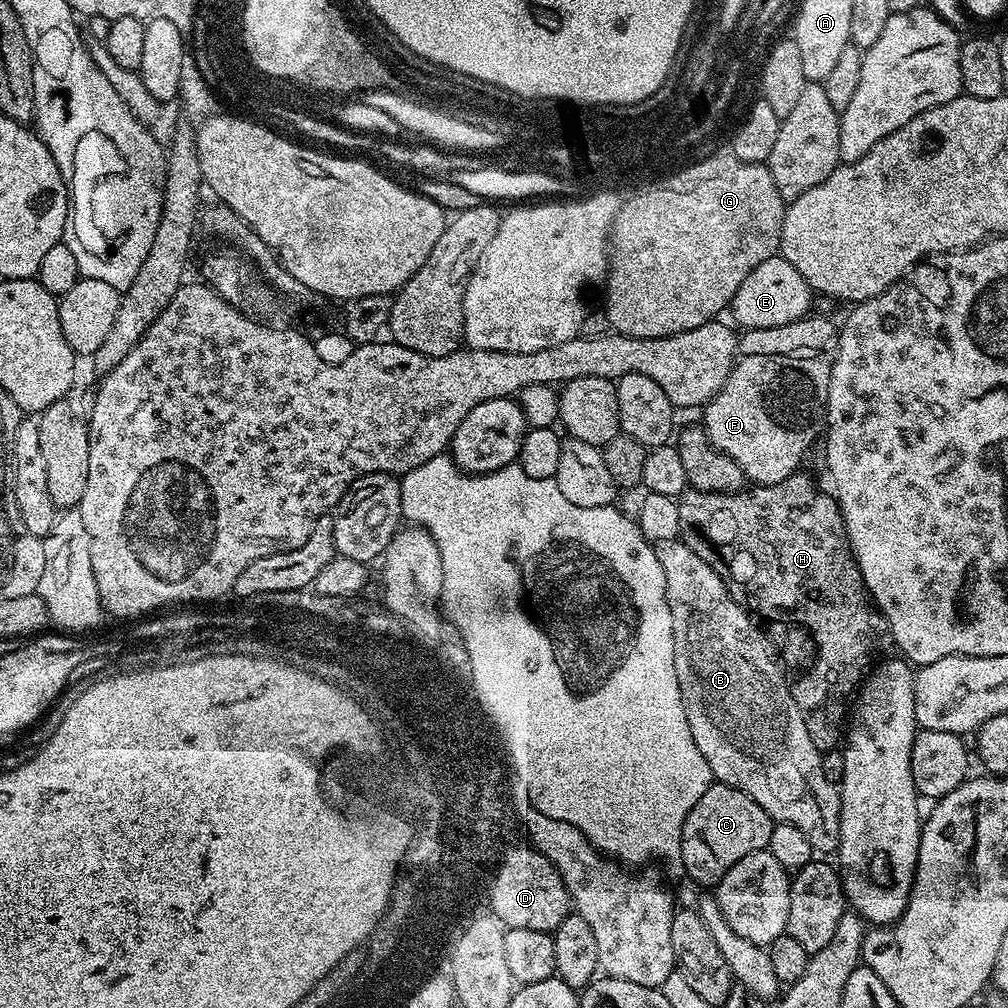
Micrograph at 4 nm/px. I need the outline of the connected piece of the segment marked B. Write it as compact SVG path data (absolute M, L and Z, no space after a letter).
M679 538L661 540L655 545L655 549L658 562L662 562L662 574L666 574L666 602L670 606L670 622L674 626L674 670L678 678L682 706L686 710L686 722L690 722L690 734L694 738L694 746L702 750L702 758L706 758L706 766L710 766L713 777L719 783L728 784L731 788L742 790L742 794L754 798L754 802L758 802L758 806L762 806L762 810L766 810L766 814L776 824L789 824L802 830L802 834L806 834L810 842L813 853L835 853L840 838L840 790L833 781L832 784L828 781L828 776L824 773L824 760L820 757L823 756L821 749L816 748L814 742L810 742L810 730L806 730L806 722L802 722L802 710L798 710L794 698L790 698L790 690L784 680L781 665L768 643L767 636L748 609L743 608L733 598L723 575L702 558L698 558L698 554L694 554L694 550L690 550L690 546L686 546L683 540Z

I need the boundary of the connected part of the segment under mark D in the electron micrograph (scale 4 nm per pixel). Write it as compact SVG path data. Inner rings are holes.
M531 846L523 847L509 847L491 877L491 915L498 917L508 928L553 933L570 915L568 891L556 867L542 853Z

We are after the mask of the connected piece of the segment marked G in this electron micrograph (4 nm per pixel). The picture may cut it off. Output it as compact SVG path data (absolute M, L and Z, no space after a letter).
M727 155L726 164L692 164L683 169L682 178L677 178L669 185L661 186L655 191L640 195L637 199L628 203L624 212L616 220L616 246L610 252L608 266L608 323L611 331L620 333L621 336L630 338L658 338L659 336L676 336L679 332L694 330L706 322L717 319L720 311L727 309L732 303L734 294L738 294L738 286L746 282L746 274L754 270L754 266L762 266L766 258L777 255L780 250L782 238L782 222L786 202L782 194L778 194L778 186L774 186L774 178L770 174L767 163L755 164L754 162L742 162L737 156Z

